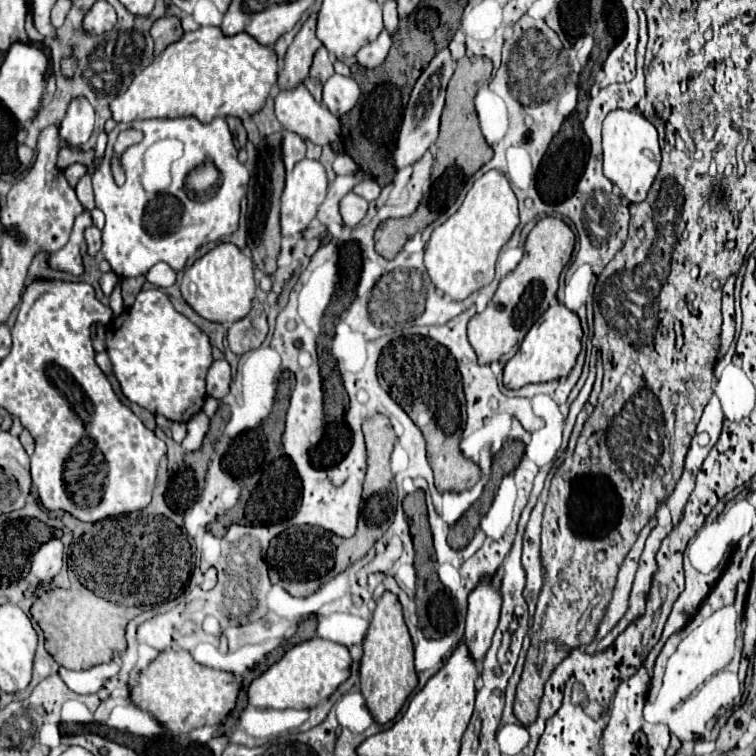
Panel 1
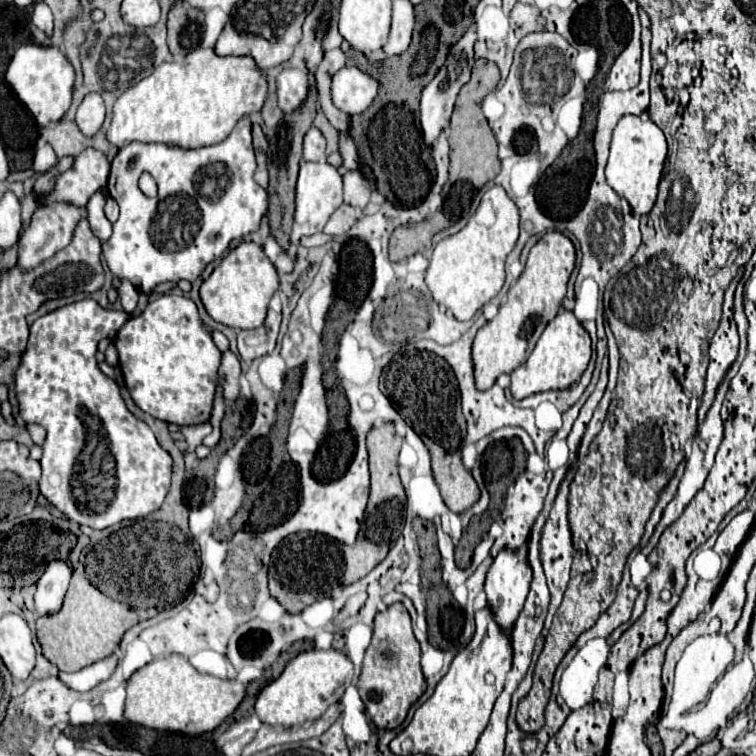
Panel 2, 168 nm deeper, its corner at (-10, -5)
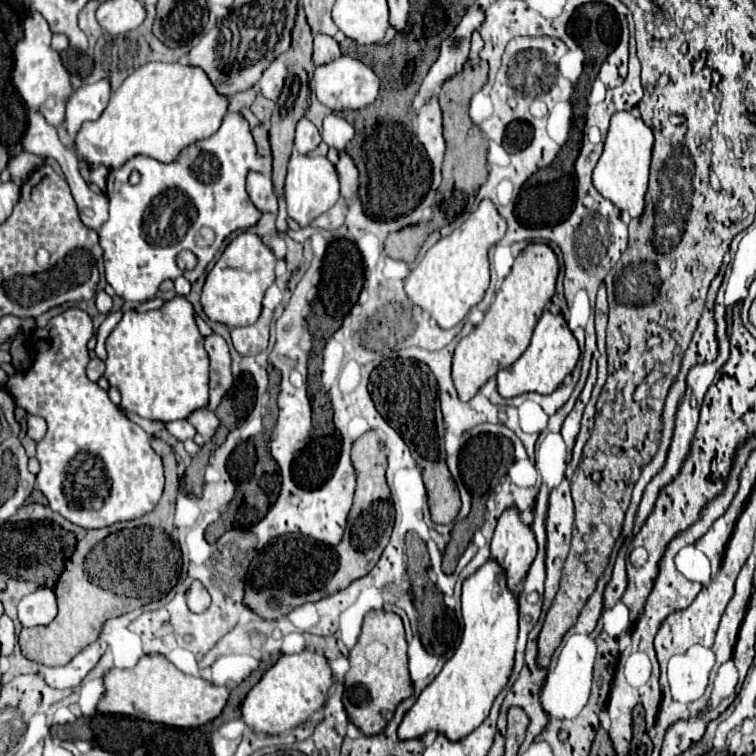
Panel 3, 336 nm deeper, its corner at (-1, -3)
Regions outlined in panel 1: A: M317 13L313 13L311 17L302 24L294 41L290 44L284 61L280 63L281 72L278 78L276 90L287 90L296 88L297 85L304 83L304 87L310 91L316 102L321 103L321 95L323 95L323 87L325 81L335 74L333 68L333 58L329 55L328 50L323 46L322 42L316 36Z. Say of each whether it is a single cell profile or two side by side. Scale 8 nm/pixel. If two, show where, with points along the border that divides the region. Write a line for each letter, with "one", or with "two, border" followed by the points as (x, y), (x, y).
A: two, border (322, 46), (314, 53), (308, 73), (303, 80), (304, 82)

